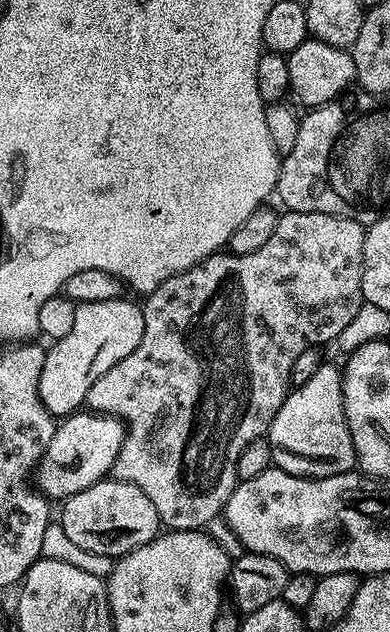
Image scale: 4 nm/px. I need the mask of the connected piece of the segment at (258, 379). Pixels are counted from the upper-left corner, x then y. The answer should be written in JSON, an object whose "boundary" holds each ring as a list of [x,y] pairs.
{"boundary":[[[286,211],[278,215],[275,234],[255,254],[235,256],[228,250],[214,252],[201,264],[191,266],[178,276],[167,278],[155,291],[148,293],[143,300],[143,338],[139,338],[139,346],[123,358],[123,362],[115,362],[91,390],[87,390],[85,404],[94,413],[116,416],[124,425],[125,437],[119,454],[113,463],[112,479],[131,482],[151,498],[155,510],[159,514],[162,525],[166,529],[179,532],[192,532],[204,529],[211,521],[222,515],[225,503],[231,498],[239,483],[237,463],[239,454],[247,447],[247,442],[262,439],[268,433],[271,422],[283,406],[286,396],[291,391],[289,371],[295,366],[295,358],[303,354],[303,350],[314,346],[325,346],[325,343],[336,341],[337,335],[347,327],[347,322],[355,318],[361,299],[361,279],[363,278],[363,242],[366,225],[355,222],[351,218],[332,216],[331,214],[307,214],[306,212]]]}

